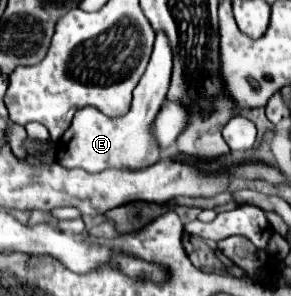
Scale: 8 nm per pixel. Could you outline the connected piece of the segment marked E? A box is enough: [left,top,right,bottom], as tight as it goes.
[57,34,171,174]

